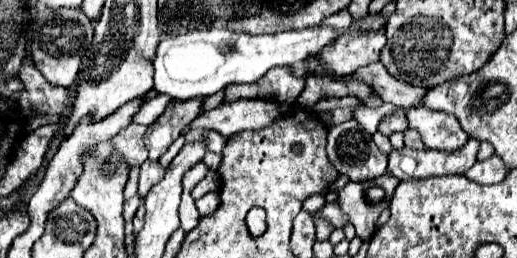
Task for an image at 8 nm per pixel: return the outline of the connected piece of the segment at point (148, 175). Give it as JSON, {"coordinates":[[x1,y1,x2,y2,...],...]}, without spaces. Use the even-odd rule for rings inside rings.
{"coordinates":[[146,160,142,166,140,166,140,190,138,194,144,198,150,188,160,182,164,178,164,168,160,166,160,162,154,162,154,160]]}

